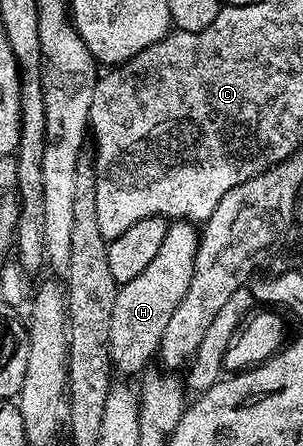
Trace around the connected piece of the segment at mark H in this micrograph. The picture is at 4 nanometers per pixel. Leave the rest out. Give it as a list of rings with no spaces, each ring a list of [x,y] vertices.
[[[171,220],[166,227],[164,243],[160,243],[160,251],[156,251],[152,263],[148,263],[136,279],[121,282],[112,306],[108,336],[110,364],[117,372],[119,369],[122,373],[138,375],[155,360],[164,339],[164,327],[168,327],[172,311],[180,307],[180,299],[184,299],[184,291],[188,291],[188,283],[192,283],[199,236],[199,230],[191,222]]]

